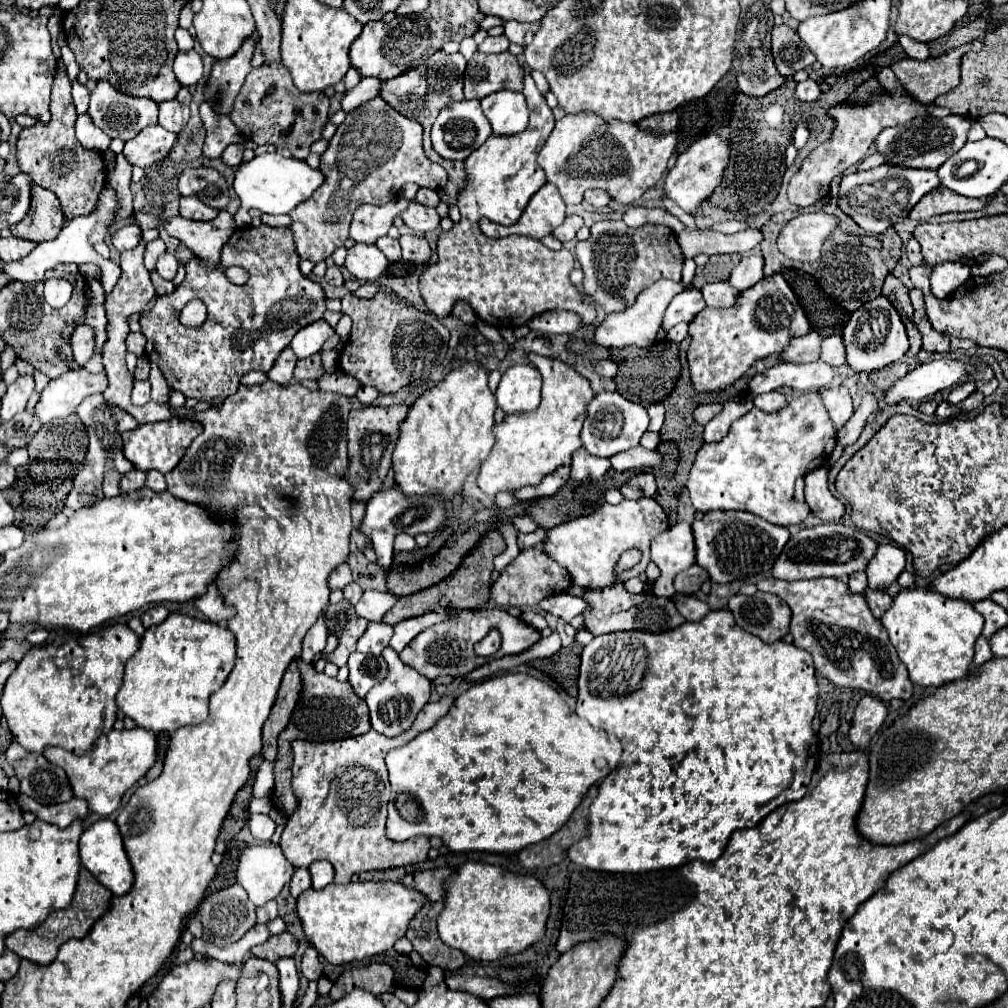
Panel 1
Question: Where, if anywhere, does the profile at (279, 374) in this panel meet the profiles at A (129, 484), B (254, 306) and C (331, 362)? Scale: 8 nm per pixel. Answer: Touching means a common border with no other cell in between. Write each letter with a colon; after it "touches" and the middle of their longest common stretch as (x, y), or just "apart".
A: apart
B: touches (276, 358)
C: apart

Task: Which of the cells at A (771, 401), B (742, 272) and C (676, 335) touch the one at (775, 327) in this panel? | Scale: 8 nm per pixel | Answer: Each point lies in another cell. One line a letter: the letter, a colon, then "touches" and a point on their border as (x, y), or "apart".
A: apart
B: touches (751, 286)
C: touches (688, 328)

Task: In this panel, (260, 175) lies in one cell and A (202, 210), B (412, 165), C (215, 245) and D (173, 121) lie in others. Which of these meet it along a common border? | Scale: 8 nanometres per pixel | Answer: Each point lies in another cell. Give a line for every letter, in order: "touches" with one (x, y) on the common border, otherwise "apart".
A: apart
B: touches (314, 192)
C: touches (234, 222)
D: apart

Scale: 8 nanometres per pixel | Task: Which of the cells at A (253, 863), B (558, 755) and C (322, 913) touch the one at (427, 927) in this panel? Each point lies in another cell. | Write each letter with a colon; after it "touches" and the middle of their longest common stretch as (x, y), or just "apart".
A: apart
B: apart
C: touches (414, 916)

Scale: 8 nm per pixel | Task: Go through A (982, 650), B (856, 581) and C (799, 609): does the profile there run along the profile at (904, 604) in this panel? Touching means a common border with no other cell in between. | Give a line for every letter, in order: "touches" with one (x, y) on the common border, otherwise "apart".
A: touches (974, 648)
B: apart
C: touches (896, 651)

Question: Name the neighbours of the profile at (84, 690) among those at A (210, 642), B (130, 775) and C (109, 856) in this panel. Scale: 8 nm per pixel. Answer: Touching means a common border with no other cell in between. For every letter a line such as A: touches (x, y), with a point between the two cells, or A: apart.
A: touches (123, 674)
B: touches (74, 752)
C: apart

